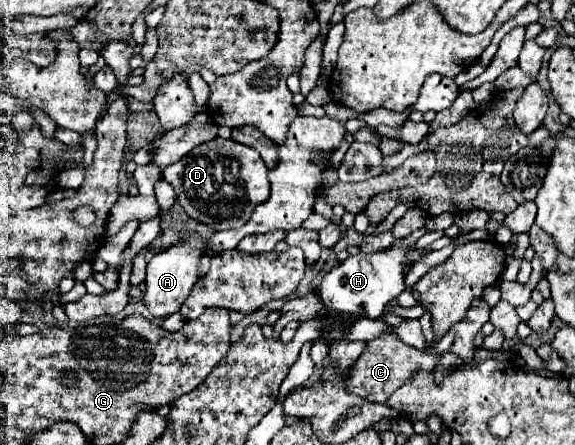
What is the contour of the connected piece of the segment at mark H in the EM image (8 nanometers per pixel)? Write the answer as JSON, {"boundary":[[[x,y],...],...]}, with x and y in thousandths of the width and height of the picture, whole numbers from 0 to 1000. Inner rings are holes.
{"boundary":[[[690,539],[683,557],[656,571],[617,571],[607,575],[600,589],[586,593],[555,638],[551,665],[555,674],[579,697],[603,701],[603,706],[631,706],[638,715],[659,715],[670,688],[687,674],[708,643],[704,643],[704,611],[708,598],[701,593],[704,571],[718,557],[704,557],[701,539]]]}

